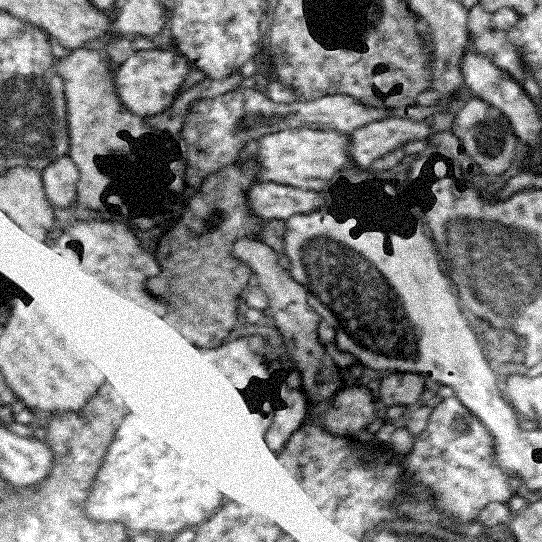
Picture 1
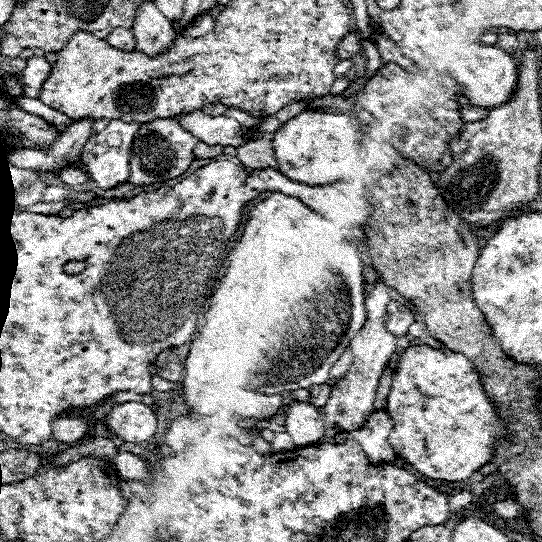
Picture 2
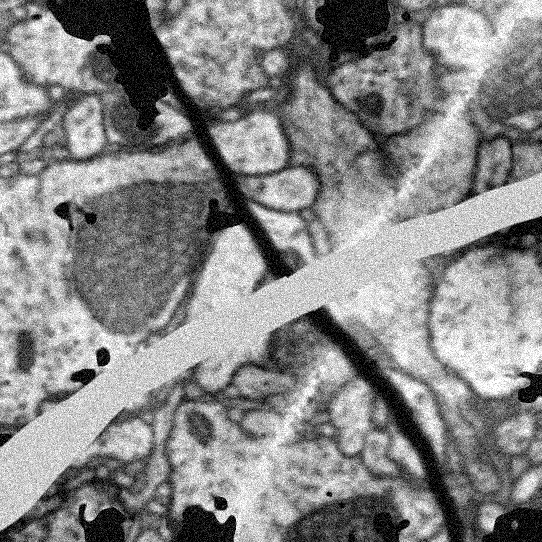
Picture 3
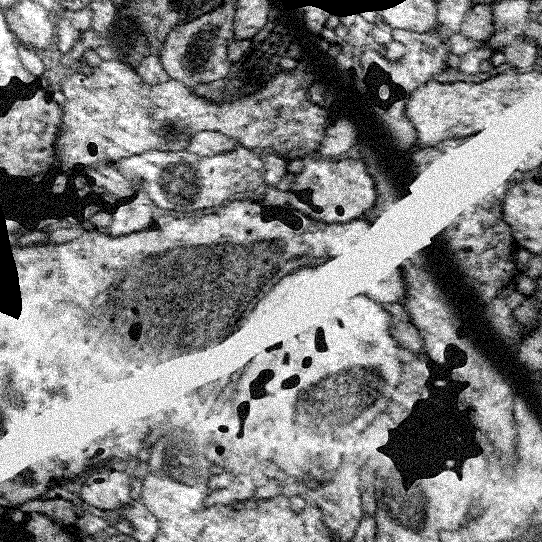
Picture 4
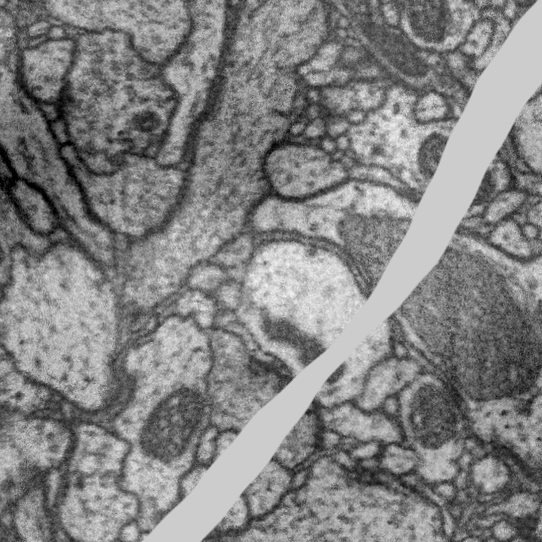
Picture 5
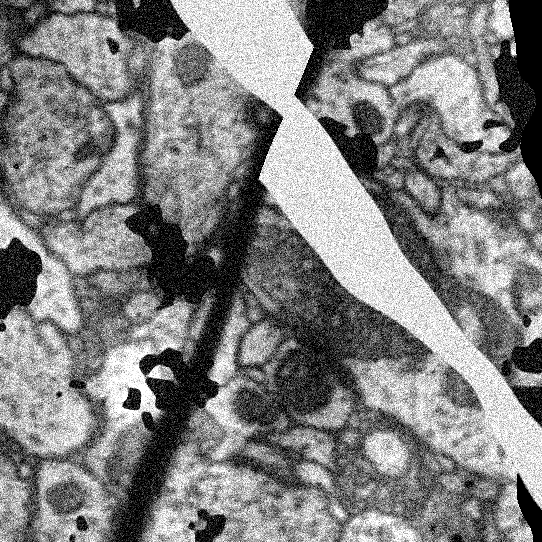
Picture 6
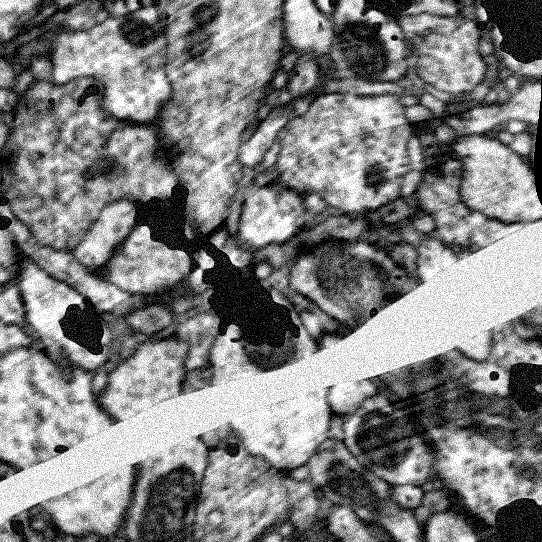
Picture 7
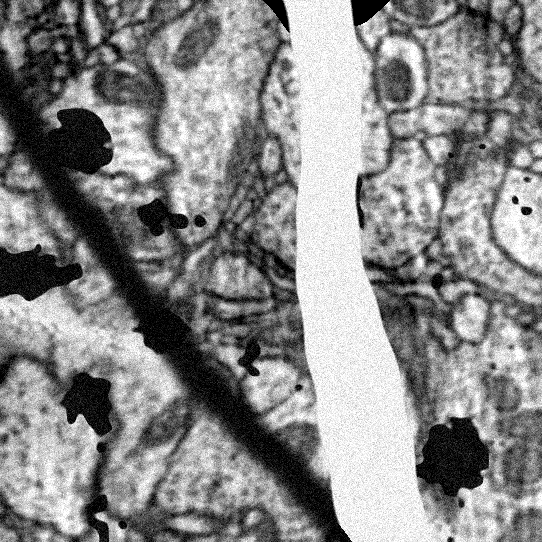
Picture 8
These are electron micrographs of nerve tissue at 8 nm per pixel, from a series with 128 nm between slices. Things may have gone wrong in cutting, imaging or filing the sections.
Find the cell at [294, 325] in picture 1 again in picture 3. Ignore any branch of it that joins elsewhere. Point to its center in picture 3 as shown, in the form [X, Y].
[350, 408]

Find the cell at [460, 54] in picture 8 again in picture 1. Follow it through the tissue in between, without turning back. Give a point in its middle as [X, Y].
[505, 19]

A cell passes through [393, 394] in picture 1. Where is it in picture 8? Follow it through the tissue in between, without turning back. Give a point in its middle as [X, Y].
[267, 383]

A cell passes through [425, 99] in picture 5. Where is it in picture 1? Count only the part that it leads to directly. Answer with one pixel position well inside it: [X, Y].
[381, 138]

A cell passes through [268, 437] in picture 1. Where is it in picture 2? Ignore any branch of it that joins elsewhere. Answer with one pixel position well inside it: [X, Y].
[372, 437]

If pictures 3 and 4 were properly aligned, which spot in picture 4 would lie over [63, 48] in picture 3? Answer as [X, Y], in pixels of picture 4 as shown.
[118, 114]

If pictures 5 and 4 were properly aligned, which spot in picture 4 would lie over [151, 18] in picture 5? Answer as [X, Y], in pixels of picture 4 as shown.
[434, 109]

